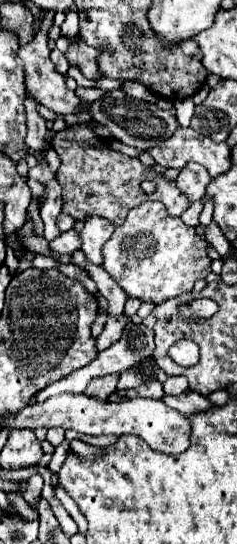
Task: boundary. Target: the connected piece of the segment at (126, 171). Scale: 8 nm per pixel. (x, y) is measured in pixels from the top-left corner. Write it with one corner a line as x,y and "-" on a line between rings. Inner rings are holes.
77,123
53,135
51,147
61,157
57,171
57,181
62,188
63,213
69,213
73,219
83,221
87,215
99,215
119,227
127,213
143,201
161,201
167,207
167,213
181,217
191,201
175,187
173,181
167,181
163,173
155,173
149,165
143,165
139,157
127,157
113,147
109,147
95,131
93,123
-
151,179
157,185
157,191
147,195
141,189
141,181

